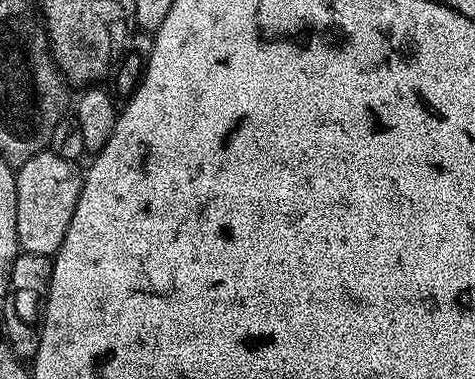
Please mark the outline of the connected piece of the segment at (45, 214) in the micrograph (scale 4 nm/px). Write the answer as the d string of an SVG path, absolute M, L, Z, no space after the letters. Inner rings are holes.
M48 150L27 158L16 169L17 174L17 242L20 251L56 256L67 226L75 214L81 193L82 173L72 160L59 158Z

